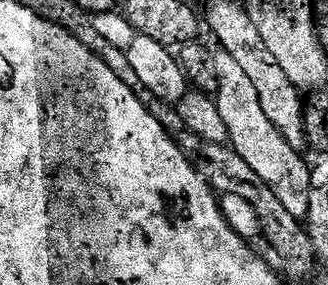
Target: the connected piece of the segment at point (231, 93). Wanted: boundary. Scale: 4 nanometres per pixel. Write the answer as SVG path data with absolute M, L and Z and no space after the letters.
M218 50L214 52L214 61L218 79L216 99L220 118L224 118L224 126L228 126L229 146L271 187L272 193L276 194L289 214L298 221L305 221L310 205L311 165L306 165L305 158L293 148L295 145L286 140L272 122L268 122L264 106L260 106L260 94L256 94L256 86L252 86L248 73L237 64L236 58Z

